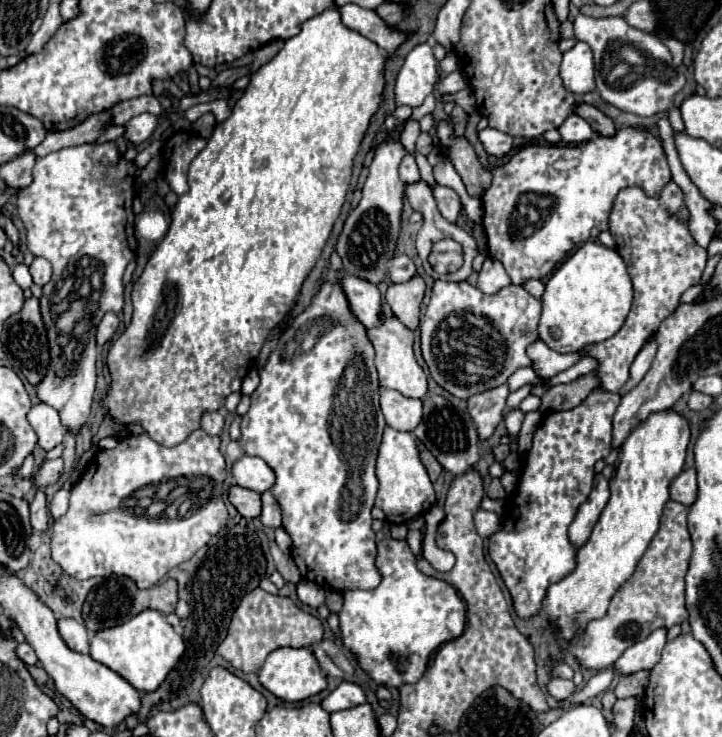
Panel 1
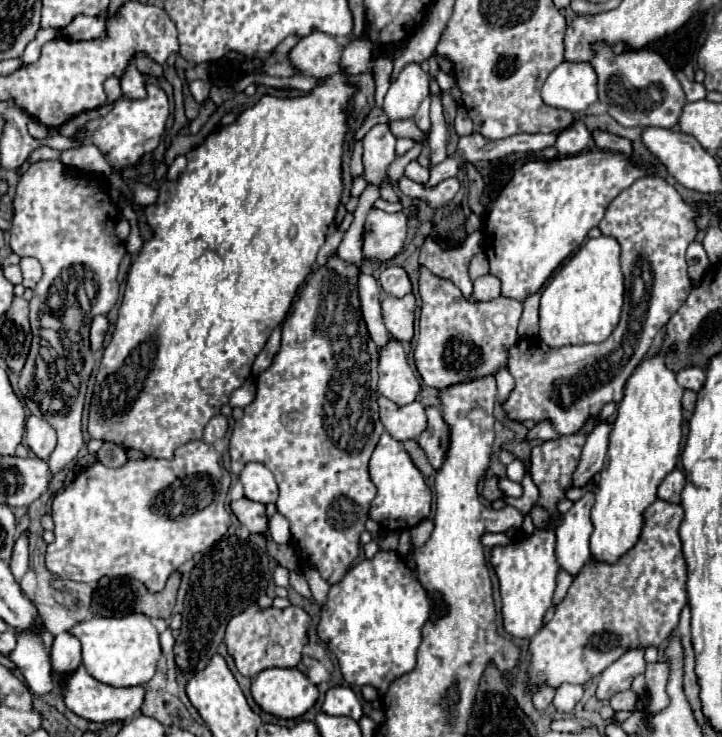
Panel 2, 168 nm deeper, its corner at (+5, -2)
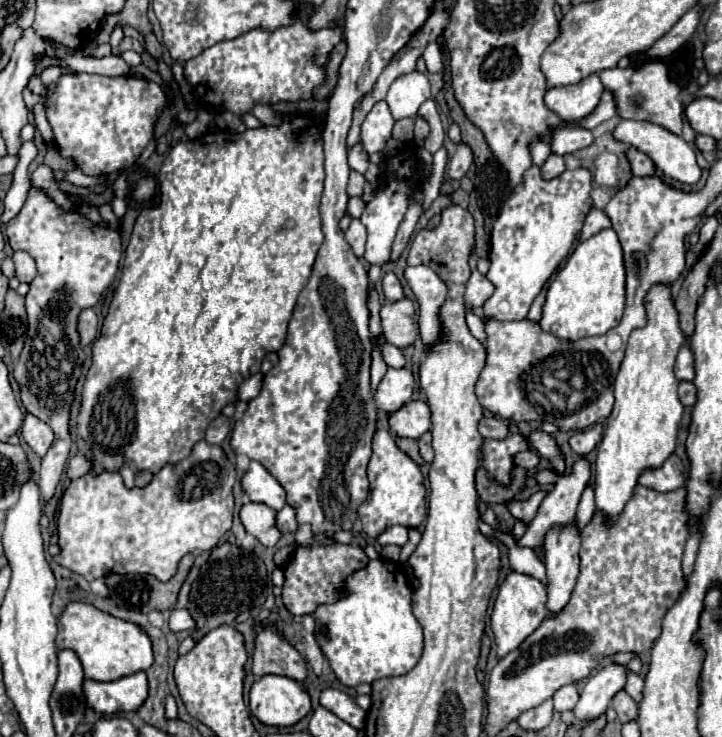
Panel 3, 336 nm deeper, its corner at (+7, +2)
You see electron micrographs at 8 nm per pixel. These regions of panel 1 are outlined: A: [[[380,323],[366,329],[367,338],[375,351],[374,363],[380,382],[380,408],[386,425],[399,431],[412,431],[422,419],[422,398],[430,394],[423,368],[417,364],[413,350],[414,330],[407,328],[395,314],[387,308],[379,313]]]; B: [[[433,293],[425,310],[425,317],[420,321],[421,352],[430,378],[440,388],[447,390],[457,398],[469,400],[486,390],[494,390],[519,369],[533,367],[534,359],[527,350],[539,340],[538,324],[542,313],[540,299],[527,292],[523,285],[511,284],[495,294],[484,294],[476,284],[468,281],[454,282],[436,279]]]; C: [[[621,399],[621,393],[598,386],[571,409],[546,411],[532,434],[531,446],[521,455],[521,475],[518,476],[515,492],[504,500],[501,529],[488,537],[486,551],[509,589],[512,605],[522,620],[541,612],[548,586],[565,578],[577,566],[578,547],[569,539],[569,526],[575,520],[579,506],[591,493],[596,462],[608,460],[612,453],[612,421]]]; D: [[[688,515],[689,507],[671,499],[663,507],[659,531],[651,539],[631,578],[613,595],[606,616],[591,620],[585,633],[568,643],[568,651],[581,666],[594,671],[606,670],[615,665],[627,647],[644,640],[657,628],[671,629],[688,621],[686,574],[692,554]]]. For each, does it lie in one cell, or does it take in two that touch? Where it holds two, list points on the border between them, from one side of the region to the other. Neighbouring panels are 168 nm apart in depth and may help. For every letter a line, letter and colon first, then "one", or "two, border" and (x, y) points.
A: two, border (380, 387), (396, 389), (404, 395), (421, 399)
B: one
C: one
D: one

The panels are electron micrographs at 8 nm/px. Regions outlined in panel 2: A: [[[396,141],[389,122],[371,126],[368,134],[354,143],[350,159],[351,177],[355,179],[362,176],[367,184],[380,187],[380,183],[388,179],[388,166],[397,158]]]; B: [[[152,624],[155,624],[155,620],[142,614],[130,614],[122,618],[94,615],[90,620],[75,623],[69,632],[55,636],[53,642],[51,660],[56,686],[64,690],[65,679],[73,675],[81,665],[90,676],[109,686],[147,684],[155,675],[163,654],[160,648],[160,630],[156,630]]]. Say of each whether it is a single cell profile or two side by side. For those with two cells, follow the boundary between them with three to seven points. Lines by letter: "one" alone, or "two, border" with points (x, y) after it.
A: two, border (361, 140), (362, 159), (363, 177)
B: two, border (68, 633), (73, 635), (80, 643), (82, 664)

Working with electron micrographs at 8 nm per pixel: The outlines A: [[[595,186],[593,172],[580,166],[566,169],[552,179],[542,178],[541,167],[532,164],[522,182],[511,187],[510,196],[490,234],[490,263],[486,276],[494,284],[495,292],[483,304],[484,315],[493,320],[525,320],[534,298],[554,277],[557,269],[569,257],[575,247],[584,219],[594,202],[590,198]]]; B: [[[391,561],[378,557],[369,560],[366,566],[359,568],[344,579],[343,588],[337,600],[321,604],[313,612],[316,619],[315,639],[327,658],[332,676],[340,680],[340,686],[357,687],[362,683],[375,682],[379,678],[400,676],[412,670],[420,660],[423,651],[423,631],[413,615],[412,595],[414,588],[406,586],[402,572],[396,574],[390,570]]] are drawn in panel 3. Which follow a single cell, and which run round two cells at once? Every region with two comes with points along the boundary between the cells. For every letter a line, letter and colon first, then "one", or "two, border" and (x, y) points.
A: one
B: one

